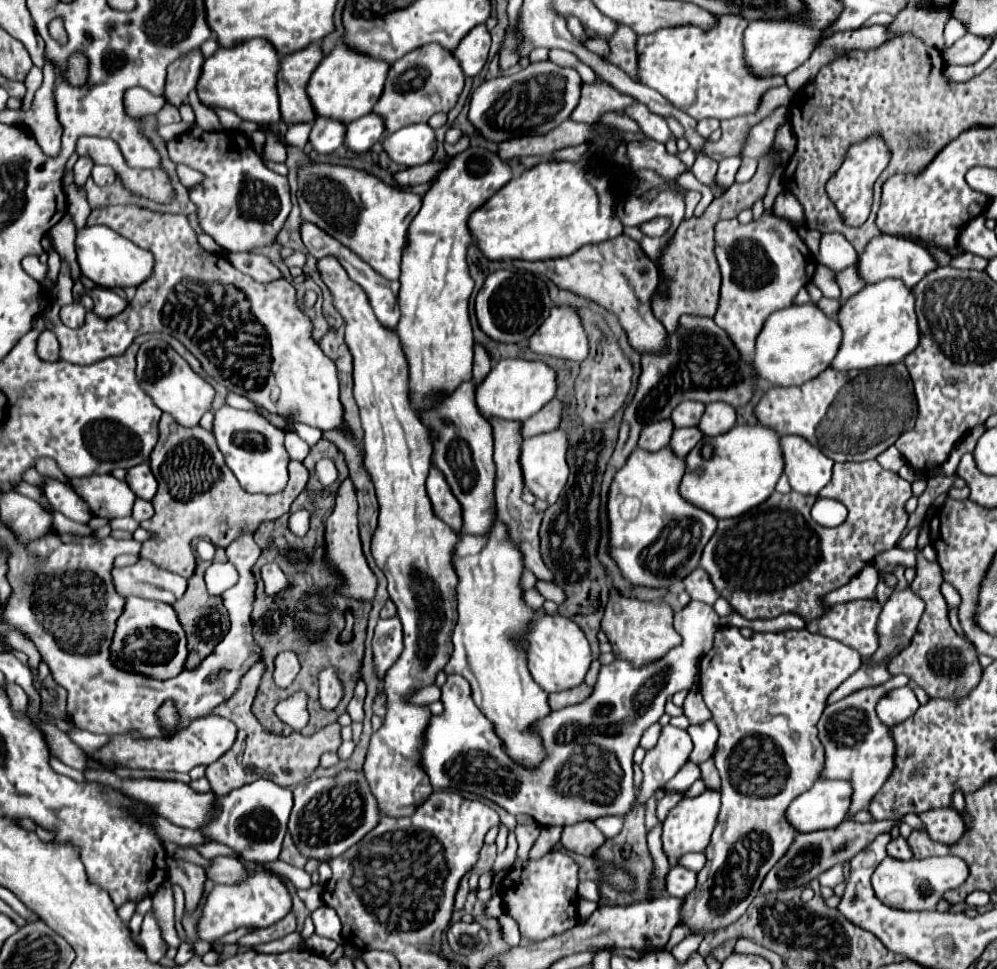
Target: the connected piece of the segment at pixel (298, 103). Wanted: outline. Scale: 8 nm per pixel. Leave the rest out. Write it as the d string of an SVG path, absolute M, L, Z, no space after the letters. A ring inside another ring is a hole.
M321 42L281 58L277 88L281 96L281 116L287 124L313 122L317 118L305 88L321 60L323 60Z

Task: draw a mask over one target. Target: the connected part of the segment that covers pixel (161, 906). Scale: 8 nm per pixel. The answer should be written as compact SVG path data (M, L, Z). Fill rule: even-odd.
M165 880L165 884L161 884L161 888L157 890L157 896L153 896L153 912L159 920L163 940L167 942L167 946L178 949L181 938L177 936L175 930L175 900L173 900L173 890L169 880Z

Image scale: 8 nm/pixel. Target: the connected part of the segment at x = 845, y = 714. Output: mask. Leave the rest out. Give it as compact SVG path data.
M865 688L861 692L853 692L851 696L829 704L817 724L819 740L825 746L825 780L849 780L853 784L853 802L849 816L867 808L873 794L885 784L885 778L891 776L895 768L895 744L891 736L891 728L885 726L877 714L875 704L885 694L879 688Z

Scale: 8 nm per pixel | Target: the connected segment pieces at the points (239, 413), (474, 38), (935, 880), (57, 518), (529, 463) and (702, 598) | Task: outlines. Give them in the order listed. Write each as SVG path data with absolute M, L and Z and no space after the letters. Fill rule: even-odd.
M223 406L215 412L213 420L213 434L217 438L219 450L225 456L227 466L239 480L241 488L255 494L277 494L287 484L287 464L289 454L283 446L285 432L275 428L271 422L267 422L261 414L249 412L249 410L235 410L229 406Z
M479 24L457 44L453 56L459 60L467 76L477 76L487 62L489 46L491 46L491 36L487 32L487 26Z
M943 856L943 858L925 858L925 860L895 860L885 858L875 874L873 874L873 888L877 898L889 906L907 912L929 912L935 910L939 900L947 890L959 888L969 876L969 866L957 856Z
M49 512L53 516L53 528L57 532L77 532L77 534L89 534L91 528L87 524L79 524L79 522L73 522L69 518L65 518L61 512Z
M557 428L553 432L545 432L541 436L531 436L529 440L523 442L521 468L523 468L523 478L525 478L525 484L527 484L527 490L531 490L537 498L547 500L549 504L557 502L557 498L563 492L567 478L569 478L567 448L569 448L567 434L561 428Z
M697 566L689 576L685 576L683 584L685 584L685 592L691 596L691 600L713 604L719 598L719 594L715 592L707 572L701 566Z

